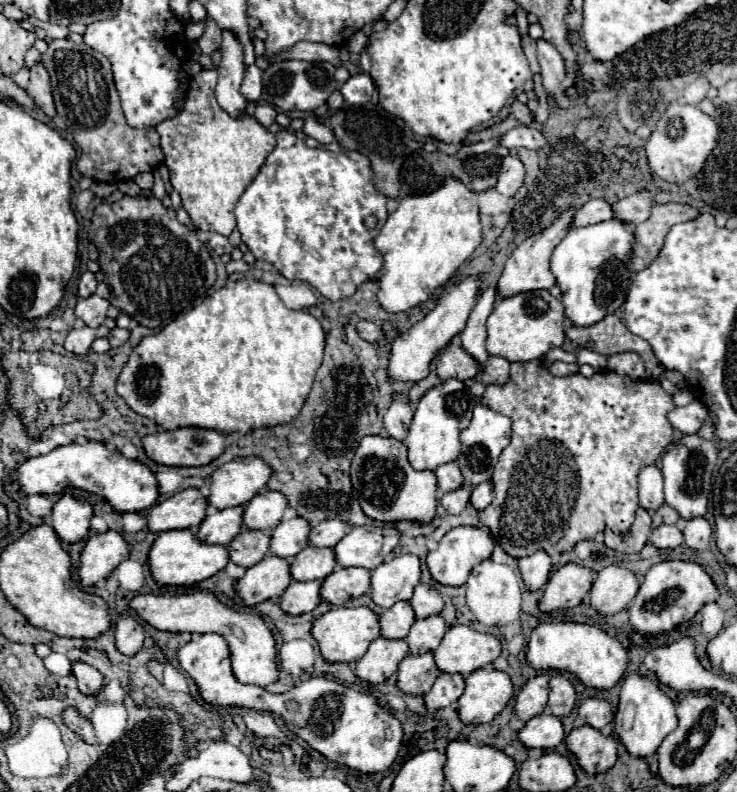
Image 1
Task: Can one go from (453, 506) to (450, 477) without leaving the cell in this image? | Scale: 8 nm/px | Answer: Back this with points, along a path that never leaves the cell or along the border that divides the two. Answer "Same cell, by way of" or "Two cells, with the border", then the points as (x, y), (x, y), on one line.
Two cells, with the border (440, 495), (453, 492), (454, 490), (458, 490), (458, 488), (460, 488), (460, 486), (463, 486), (465, 483)

